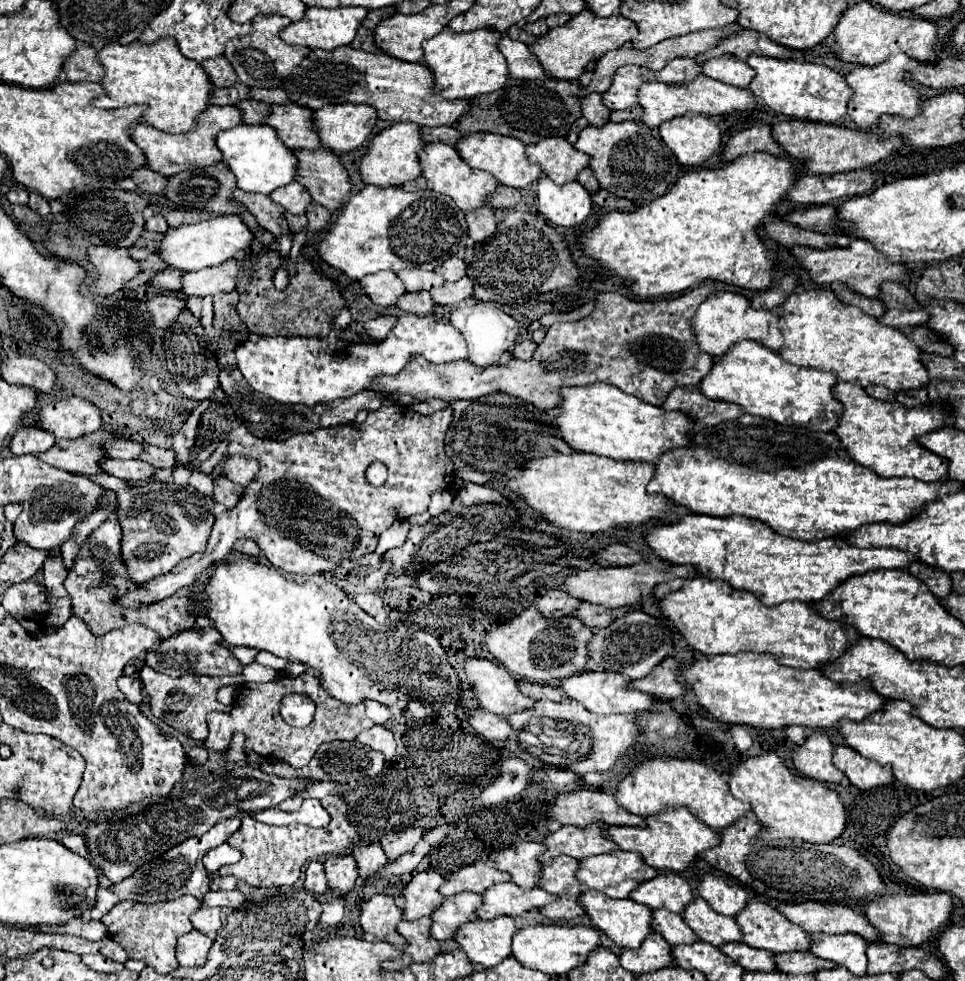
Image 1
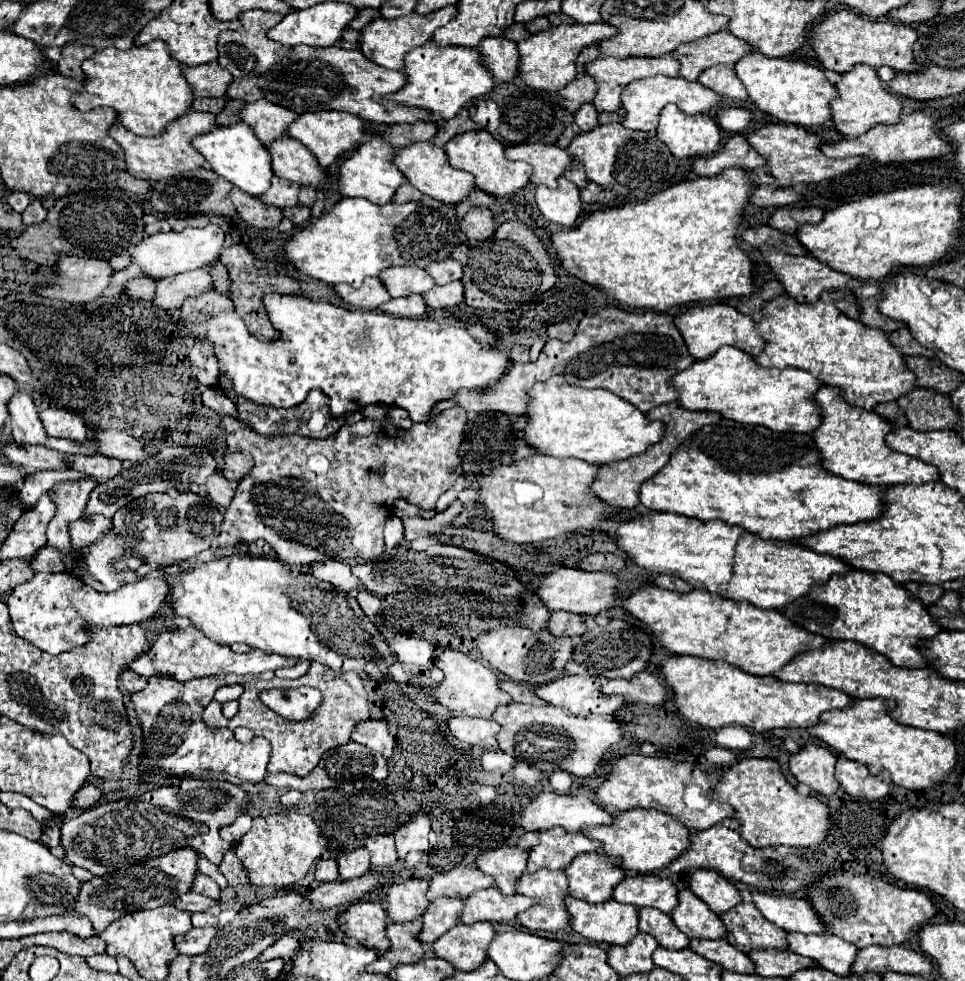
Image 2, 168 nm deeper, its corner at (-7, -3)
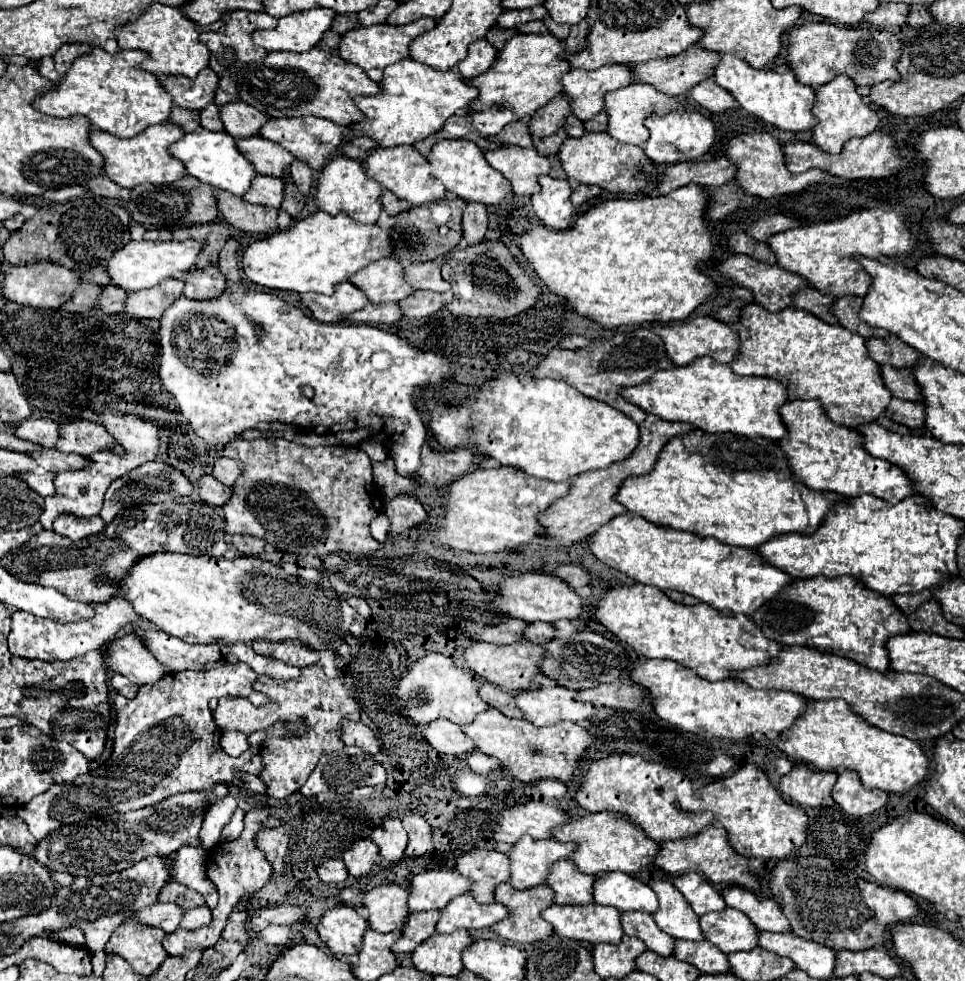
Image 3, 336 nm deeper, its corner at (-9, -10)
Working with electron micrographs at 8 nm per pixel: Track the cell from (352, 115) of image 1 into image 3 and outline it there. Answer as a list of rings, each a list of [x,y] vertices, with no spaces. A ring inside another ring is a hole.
[[[316,116],[270,118],[270,122],[266,122],[266,126],[262,126],[262,130],[258,130],[258,136],[280,144],[294,158],[306,162],[312,170],[320,172],[322,166],[326,166],[330,162],[332,152],[342,144],[342,126],[338,126],[334,122],[328,122],[324,118],[316,118]]]

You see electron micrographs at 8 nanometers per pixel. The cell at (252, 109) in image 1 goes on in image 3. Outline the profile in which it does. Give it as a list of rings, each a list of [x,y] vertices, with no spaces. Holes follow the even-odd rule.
[[[212,102],[210,106],[206,106],[202,112],[200,112],[200,126],[210,130],[210,132],[222,132],[224,130],[224,124],[220,120],[220,114],[218,114],[218,104]]]

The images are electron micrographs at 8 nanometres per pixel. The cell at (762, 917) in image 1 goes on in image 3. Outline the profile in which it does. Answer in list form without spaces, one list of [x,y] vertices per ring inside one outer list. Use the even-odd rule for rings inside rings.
[[[724,908],[722,912],[710,912],[700,916],[700,926],[704,938],[720,948],[724,954],[738,950],[752,950],[758,946],[758,930],[734,908]]]

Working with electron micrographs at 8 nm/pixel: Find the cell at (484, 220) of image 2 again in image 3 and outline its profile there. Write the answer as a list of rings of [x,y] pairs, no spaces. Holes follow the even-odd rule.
[[[466,204],[464,214],[462,214],[462,232],[464,232],[464,240],[468,244],[478,244],[482,242],[484,234],[488,228],[488,212],[484,204]]]

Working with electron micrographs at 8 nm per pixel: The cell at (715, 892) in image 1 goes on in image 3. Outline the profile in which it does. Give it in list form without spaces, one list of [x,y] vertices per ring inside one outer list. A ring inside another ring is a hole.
[[[696,872],[676,876],[672,880],[672,884],[686,898],[686,902],[690,904],[690,908],[698,916],[712,912],[712,910],[724,910],[726,908],[720,892],[704,876],[696,874]]]

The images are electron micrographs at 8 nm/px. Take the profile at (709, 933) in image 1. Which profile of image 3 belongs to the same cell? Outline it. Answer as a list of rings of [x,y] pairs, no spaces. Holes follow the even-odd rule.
[[[650,880],[648,886],[658,896],[658,912],[654,912],[656,926],[672,938],[686,940],[702,940],[702,928],[698,924],[698,916],[690,910],[684,896],[666,880]]]

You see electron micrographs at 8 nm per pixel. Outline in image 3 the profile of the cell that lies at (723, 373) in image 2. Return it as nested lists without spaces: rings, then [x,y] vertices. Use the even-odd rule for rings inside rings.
[[[696,358],[688,366],[660,370],[638,386],[622,388],[620,394],[646,414],[654,414],[668,422],[684,422],[710,434],[732,432],[768,440],[780,440],[782,434],[786,434],[786,426],[778,414],[778,408],[788,396],[784,384],[772,378],[738,376],[726,364],[712,362],[712,358]]]

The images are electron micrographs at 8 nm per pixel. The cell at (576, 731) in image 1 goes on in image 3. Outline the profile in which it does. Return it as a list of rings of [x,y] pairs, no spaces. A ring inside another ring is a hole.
[[[488,708],[486,712],[478,714],[472,724],[464,726],[464,734],[474,740],[476,750],[500,760],[502,768],[522,782],[536,782],[542,778],[566,782],[572,776],[578,758],[594,740],[582,726],[574,722],[558,722],[554,726],[536,728],[528,720],[506,718],[496,708]]]

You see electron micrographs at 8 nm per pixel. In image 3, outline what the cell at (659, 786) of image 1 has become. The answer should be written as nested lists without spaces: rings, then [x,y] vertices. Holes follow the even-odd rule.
[[[614,754],[602,760],[594,760],[588,774],[582,778],[574,800],[588,812],[612,810],[618,814],[626,814],[634,826],[642,828],[646,836],[654,842],[678,840],[684,836],[692,836],[702,828],[712,824],[712,814],[708,812],[686,812],[680,808],[676,800],[676,792],[690,790],[690,780],[680,776],[680,772],[670,770],[664,764],[644,760],[642,756],[630,754]]]

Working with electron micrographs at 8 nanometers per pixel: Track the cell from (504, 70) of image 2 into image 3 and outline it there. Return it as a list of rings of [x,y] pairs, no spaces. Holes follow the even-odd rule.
[[[484,38],[482,40],[474,40],[470,46],[468,46],[468,56],[458,62],[458,72],[464,76],[464,78],[474,78],[476,74],[482,74],[486,72],[492,64],[494,64],[494,58],[496,58],[496,48],[492,48]]]

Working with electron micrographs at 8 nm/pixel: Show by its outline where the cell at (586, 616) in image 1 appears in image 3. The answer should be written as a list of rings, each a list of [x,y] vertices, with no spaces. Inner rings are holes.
[[[546,622],[528,624],[526,630],[524,630],[524,638],[530,640],[530,642],[534,642],[534,644],[544,646],[548,640],[554,638],[554,626],[552,624],[546,624]]]

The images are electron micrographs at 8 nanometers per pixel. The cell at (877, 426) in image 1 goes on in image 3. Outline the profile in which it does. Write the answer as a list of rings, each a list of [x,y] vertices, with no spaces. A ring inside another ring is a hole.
[[[794,400],[786,402],[778,414],[788,430],[788,434],[778,442],[782,452],[790,462],[790,470],[798,482],[810,486],[818,492],[834,492],[844,498],[854,498],[856,494],[872,494],[886,502],[900,502],[912,494],[910,478],[886,460],[870,456],[862,448],[862,436],[854,428],[844,428],[834,424],[822,410],[818,400]]]

